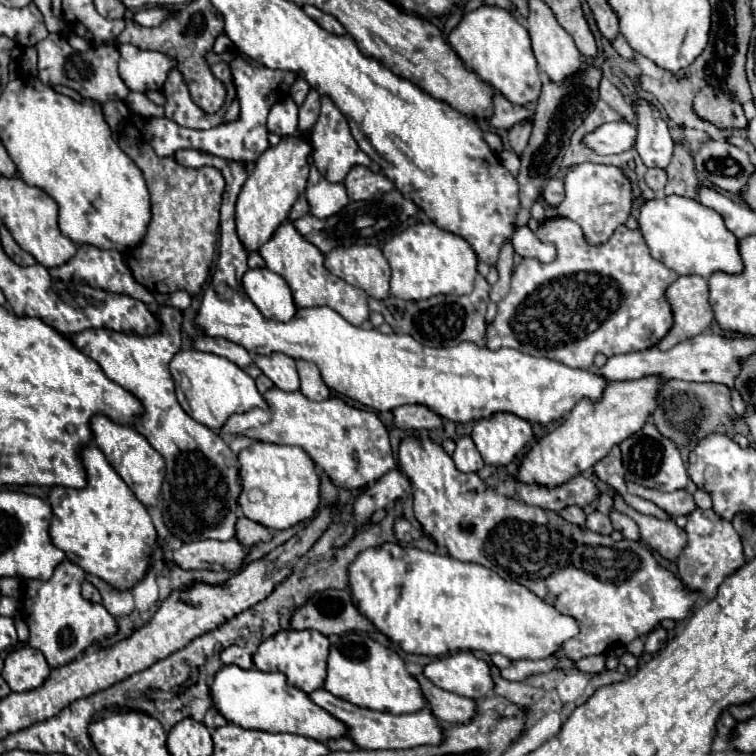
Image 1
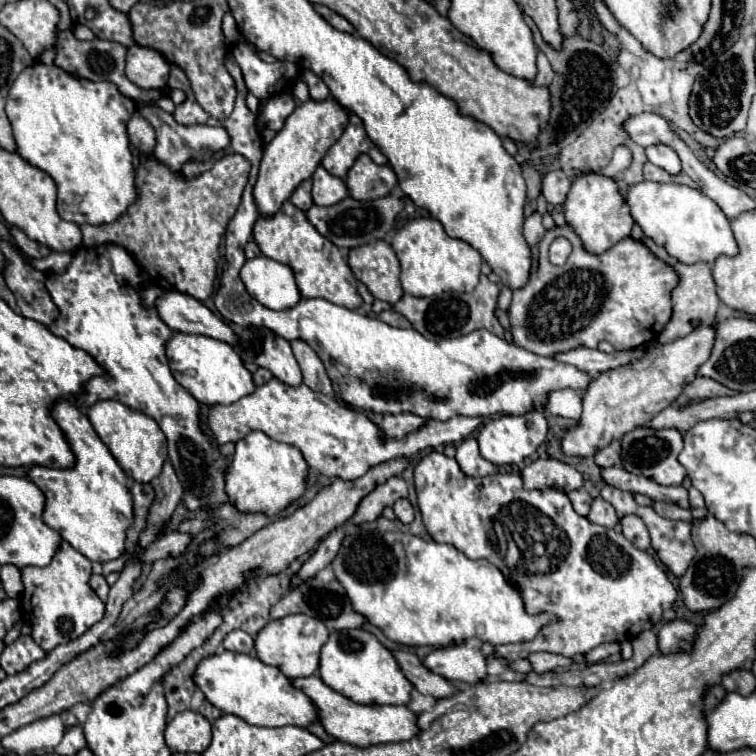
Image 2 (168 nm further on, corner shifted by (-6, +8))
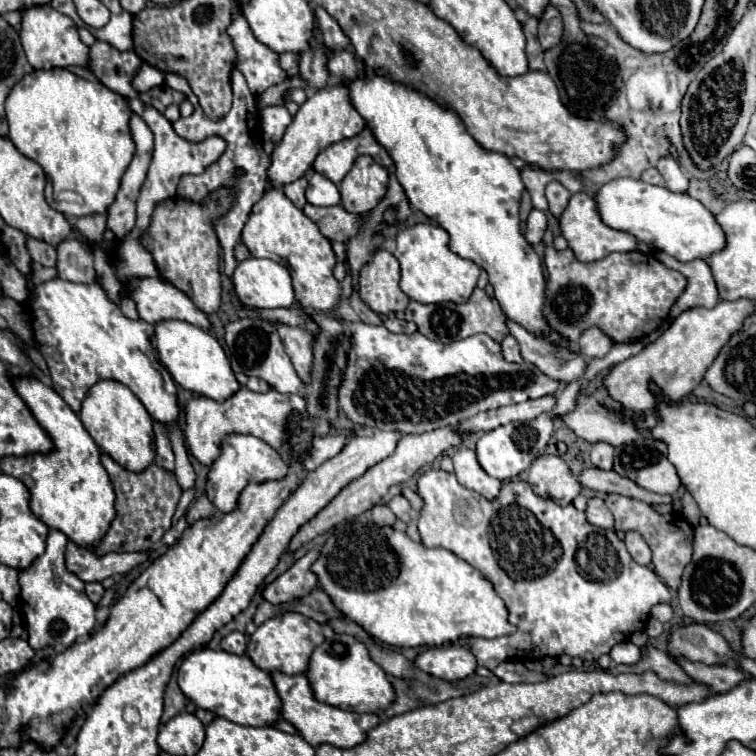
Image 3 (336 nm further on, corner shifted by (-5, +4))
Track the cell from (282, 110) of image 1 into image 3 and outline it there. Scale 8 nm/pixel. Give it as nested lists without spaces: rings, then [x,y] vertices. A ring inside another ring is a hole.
[[[268,106],[260,112],[260,120],[262,120],[262,136],[266,140],[280,142],[286,126],[292,122],[292,116],[284,106]]]

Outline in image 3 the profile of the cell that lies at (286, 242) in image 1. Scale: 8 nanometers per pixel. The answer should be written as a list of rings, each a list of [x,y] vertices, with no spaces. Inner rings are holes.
[[[270,188],[254,204],[250,218],[242,230],[242,242],[246,244],[254,258],[268,258],[288,268],[296,300],[304,310],[310,312],[338,310],[342,300],[342,288],[332,274],[336,266],[334,250],[330,242],[320,234],[318,226],[302,210],[298,210],[282,190]]]

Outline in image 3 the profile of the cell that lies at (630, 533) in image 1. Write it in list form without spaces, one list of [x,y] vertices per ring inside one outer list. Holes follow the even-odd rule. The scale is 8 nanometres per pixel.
[[[626,532],[624,542],[626,542],[626,548],[628,548],[628,552],[632,554],[632,558],[634,558],[636,562],[640,562],[640,564],[644,564],[644,566],[650,564],[652,552],[650,552],[648,544],[644,542],[644,538],[642,538],[638,532]]]

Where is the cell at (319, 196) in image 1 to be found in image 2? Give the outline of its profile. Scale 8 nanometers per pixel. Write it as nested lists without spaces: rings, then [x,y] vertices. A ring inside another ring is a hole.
[[[323,166],[313,174],[313,202],[317,206],[333,206],[347,196],[347,186],[341,178],[331,176]]]

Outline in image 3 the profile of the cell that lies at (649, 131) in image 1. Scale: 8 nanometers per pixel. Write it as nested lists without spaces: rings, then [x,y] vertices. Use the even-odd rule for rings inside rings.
[[[660,158],[658,164],[656,164],[658,172],[662,174],[662,178],[666,180],[666,188],[672,190],[672,192],[686,192],[688,188],[688,178],[682,174],[680,166],[676,160],[670,160],[670,158]]]

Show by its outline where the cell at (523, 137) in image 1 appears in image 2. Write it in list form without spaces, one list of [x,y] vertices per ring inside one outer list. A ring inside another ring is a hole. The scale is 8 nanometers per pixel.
[[[539,52],[539,54],[537,54],[537,76],[535,76],[535,86],[547,86],[547,84],[551,84],[553,76],[555,76],[555,74],[553,74],[553,70],[551,70],[549,60],[545,58],[543,52]]]

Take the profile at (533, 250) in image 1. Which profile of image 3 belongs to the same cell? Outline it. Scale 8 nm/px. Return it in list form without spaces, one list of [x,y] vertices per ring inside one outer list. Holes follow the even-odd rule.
[[[532,210],[530,216],[528,216],[528,228],[526,228],[526,240],[528,244],[536,246],[542,242],[542,236],[544,236],[544,230],[546,230],[546,216],[542,210]]]

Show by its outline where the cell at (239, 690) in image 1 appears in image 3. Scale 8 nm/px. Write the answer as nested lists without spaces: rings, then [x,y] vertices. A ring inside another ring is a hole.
[[[210,648],[196,650],[182,660],[178,686],[192,702],[196,702],[196,706],[242,726],[272,726],[282,718],[282,700],[272,676],[254,666],[248,656],[236,656],[224,650],[216,652]]]

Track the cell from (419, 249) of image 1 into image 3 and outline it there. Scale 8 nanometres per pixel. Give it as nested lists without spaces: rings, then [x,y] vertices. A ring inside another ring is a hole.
[[[414,224],[404,228],[396,236],[398,248],[394,256],[402,268],[400,288],[402,292],[416,302],[466,302],[476,288],[480,268],[472,260],[464,260],[448,248],[448,232],[434,224]]]

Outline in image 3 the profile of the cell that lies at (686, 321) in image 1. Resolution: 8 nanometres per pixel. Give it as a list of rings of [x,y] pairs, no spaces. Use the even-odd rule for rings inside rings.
[[[656,252],[656,258],[664,266],[684,274],[688,280],[686,290],[680,294],[680,298],[676,300],[676,304],[670,310],[670,316],[668,316],[670,322],[690,308],[698,308],[698,306],[714,308],[720,302],[718,292],[716,292],[716,282],[712,278],[712,272],[710,272],[710,266],[706,264],[706,260],[696,260],[696,262],[684,264],[684,262],[676,262],[676,258],[672,258],[664,252]]]

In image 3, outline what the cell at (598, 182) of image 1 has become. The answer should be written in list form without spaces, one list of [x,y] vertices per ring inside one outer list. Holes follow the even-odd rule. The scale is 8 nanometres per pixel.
[[[576,192],[570,198],[568,208],[560,216],[560,230],[562,230],[564,238],[568,240],[568,246],[574,250],[574,254],[580,262],[596,262],[596,260],[602,260],[604,256],[608,256],[612,252],[636,250],[636,238],[628,232],[618,232],[618,230],[606,226],[602,222],[596,198],[592,194],[586,194],[586,192]]]

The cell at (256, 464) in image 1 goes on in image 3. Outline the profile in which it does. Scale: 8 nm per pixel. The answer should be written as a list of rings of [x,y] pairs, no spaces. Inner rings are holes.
[[[230,434],[222,442],[222,454],[214,460],[210,472],[208,472],[208,484],[206,494],[210,502],[220,512],[232,512],[238,508],[238,496],[240,492],[250,484],[262,484],[270,480],[282,480],[288,474],[288,460],[284,460],[272,446],[268,446],[264,440],[256,436],[244,436],[244,434]]]

